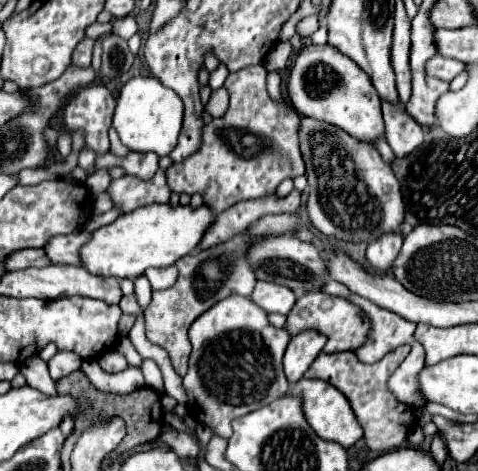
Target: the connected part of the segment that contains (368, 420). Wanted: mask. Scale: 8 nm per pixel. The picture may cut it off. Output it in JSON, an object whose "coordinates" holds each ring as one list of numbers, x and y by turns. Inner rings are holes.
{"coordinates":[[408,344,400,345,398,349,392,349,380,363,376,365,364,365,358,361,356,353,344,351,344,353,320,353,316,361,310,365,310,369,304,373,304,377,314,377,328,381,330,385,338,387,350,401,362,429,366,445,374,451,392,451,398,449,408,433,408,427,414,423,414,413,408,405,400,403,386,387,386,381,398,366,406,359,411,347]]}

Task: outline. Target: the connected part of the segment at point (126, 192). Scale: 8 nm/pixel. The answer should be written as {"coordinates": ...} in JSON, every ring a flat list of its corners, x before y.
{"coordinates":[[160,169,150,181,140,181,130,175,114,179,108,187,108,195,112,197,114,205,122,209,122,213,128,213,150,203,166,203,170,199,170,187,164,171]]}

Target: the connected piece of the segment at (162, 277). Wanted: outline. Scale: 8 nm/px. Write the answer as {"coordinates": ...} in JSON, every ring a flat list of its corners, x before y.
{"coordinates":[[172,265,172,267,162,267,162,269,148,269,144,275,148,277,152,291,160,291,160,289,170,287,176,281,178,271,176,271,176,265]]}

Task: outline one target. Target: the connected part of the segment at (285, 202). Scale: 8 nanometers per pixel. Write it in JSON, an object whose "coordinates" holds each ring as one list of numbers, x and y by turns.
{"coordinates":[[292,189,292,193,284,199,278,199,276,195,268,195,256,201,240,201,238,205,216,215,216,221,206,231,198,247,208,249,212,245,228,241,230,237,244,233,246,227,254,225,254,221,258,221,260,217,268,213,292,213,298,209,298,205,300,205,300,193,296,189]]}

